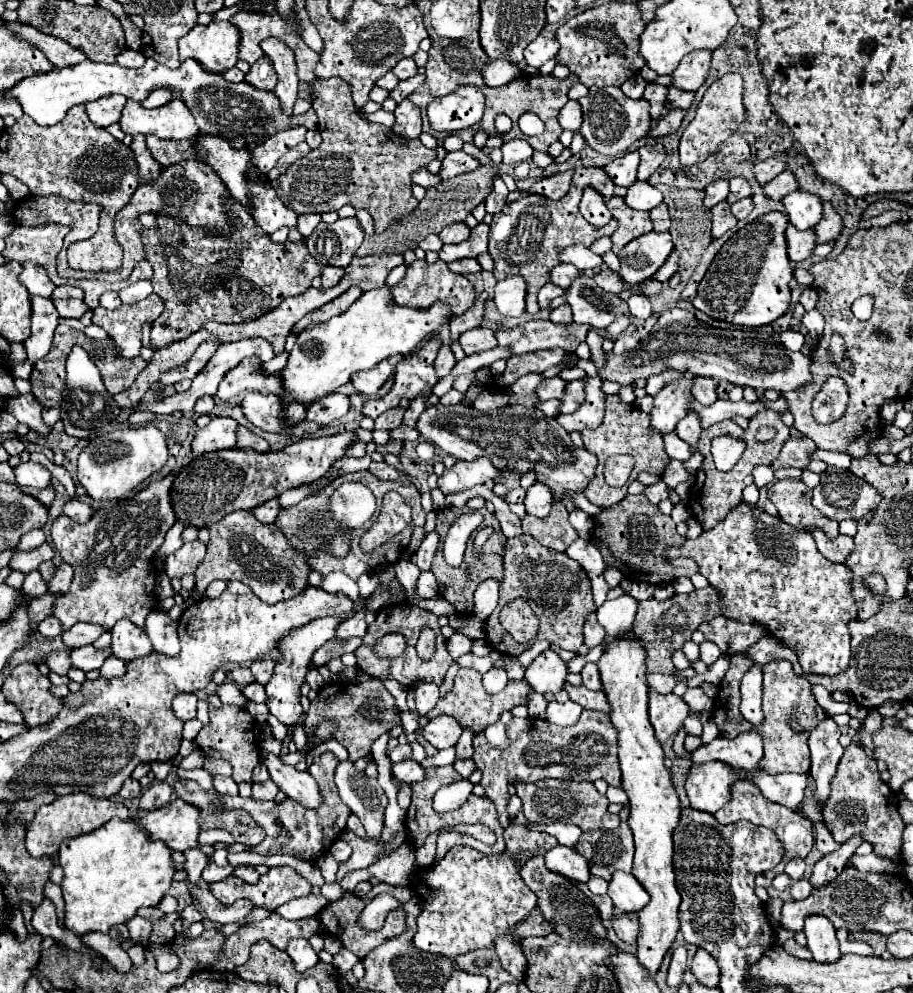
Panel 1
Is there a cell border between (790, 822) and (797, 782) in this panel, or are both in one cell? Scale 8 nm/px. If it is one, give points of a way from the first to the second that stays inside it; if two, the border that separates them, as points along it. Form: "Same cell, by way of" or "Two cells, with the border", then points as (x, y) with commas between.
Two cells, with the border (741, 779), (754, 782), (766, 799), (784, 805), (788, 809), (795, 810)

